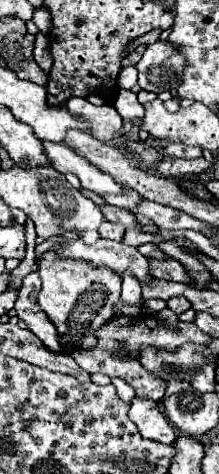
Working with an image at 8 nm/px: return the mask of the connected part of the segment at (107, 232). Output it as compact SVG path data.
M104 221L98 231L100 231L100 237L114 239L114 241L122 241L122 235L124 235L124 227L112 225L112 223L108 223L108 221Z

